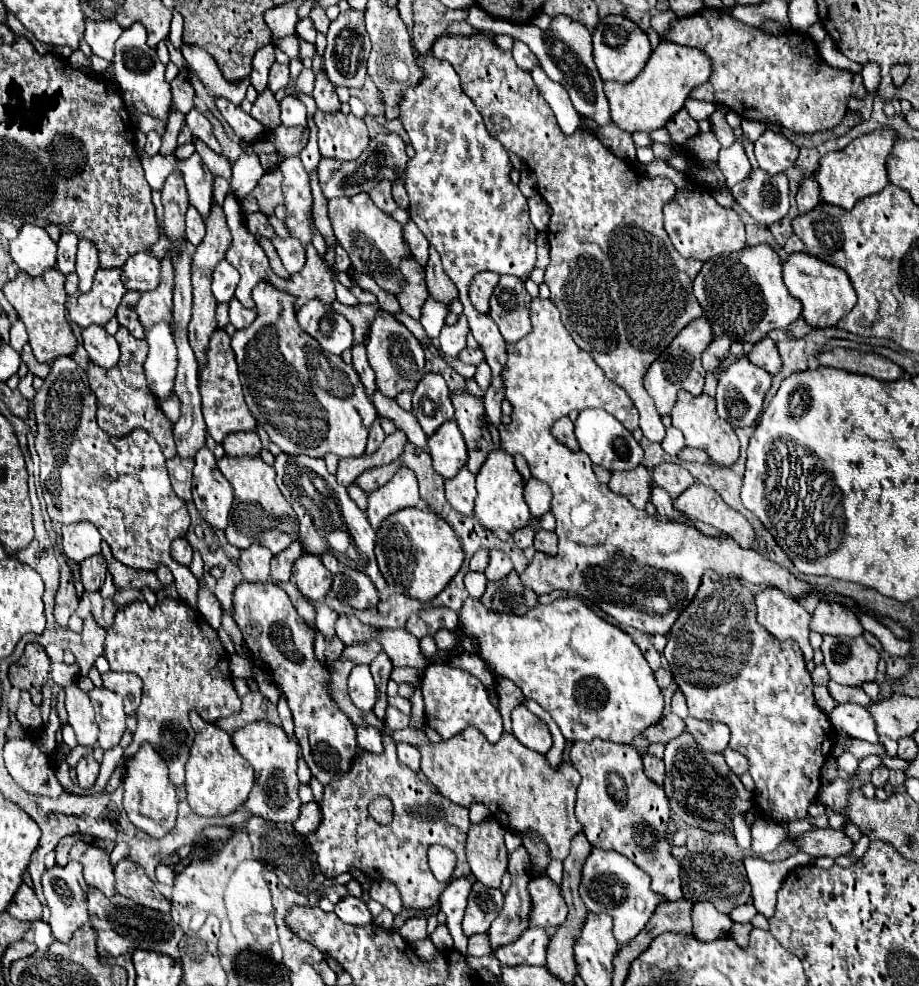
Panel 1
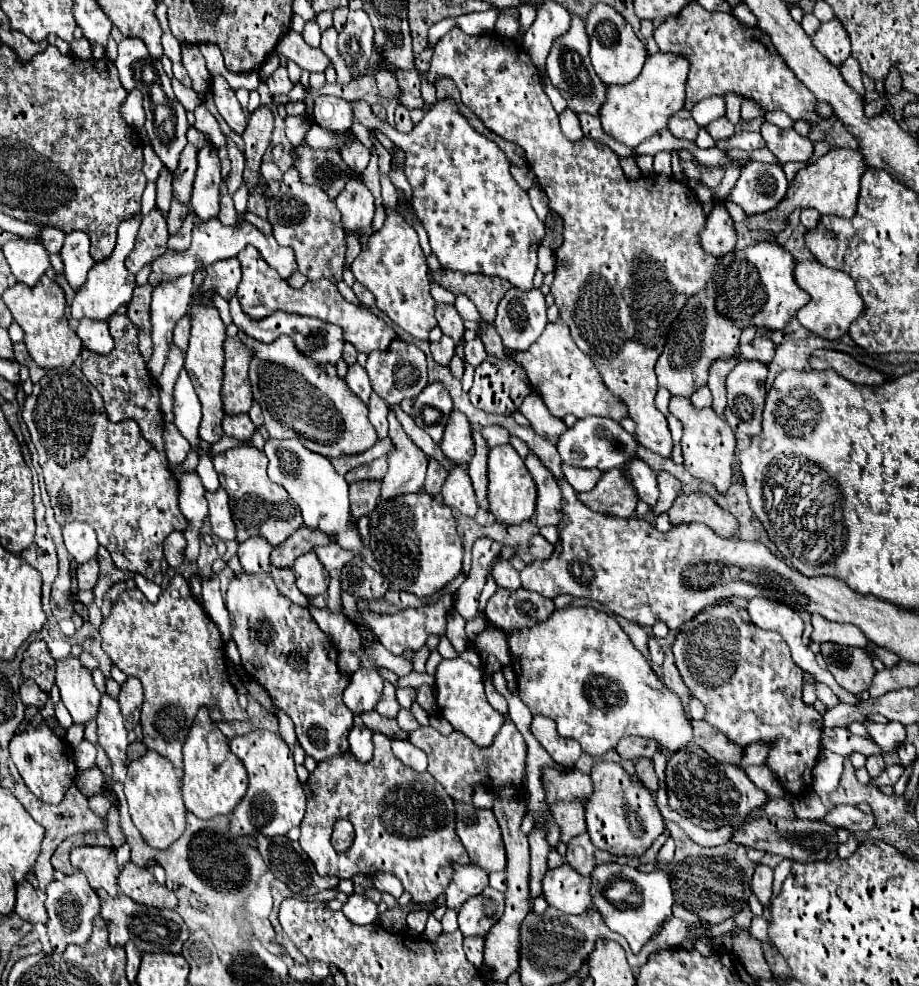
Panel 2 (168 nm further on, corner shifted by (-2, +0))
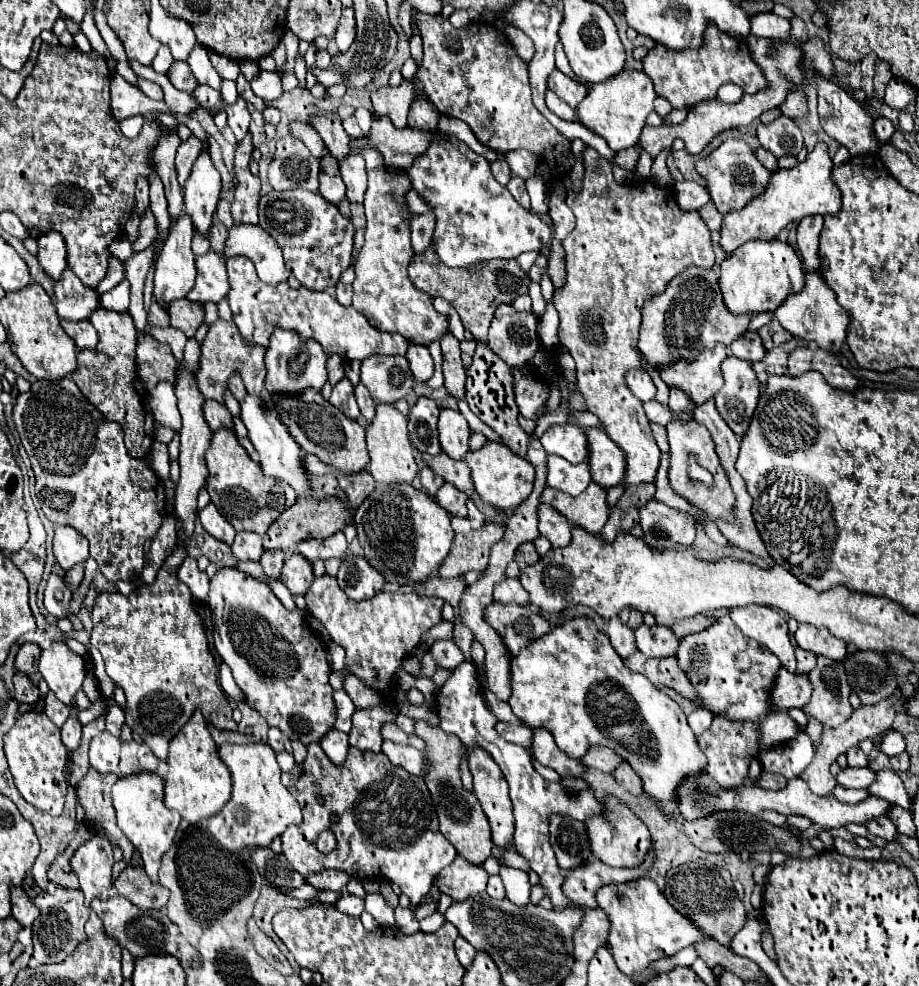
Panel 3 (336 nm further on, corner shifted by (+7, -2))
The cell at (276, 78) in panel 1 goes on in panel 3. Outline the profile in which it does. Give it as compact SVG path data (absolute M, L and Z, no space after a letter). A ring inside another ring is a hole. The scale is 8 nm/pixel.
M259 71L255 75L255 79L251 81L251 87L253 87L255 95L261 97L263 101L275 101L283 93L281 77L277 73L269 73L269 71Z

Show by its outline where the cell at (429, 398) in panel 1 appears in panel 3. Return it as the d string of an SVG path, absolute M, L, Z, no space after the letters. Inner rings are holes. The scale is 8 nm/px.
M419 397L409 413L409 435L417 451L439 455L441 445L437 439L437 415L439 407L429 397Z

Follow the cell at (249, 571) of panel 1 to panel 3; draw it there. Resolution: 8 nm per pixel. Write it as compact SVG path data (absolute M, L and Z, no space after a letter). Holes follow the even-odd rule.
M241 531L235 535L231 547L233 547L233 555L239 561L259 561L263 553L263 537L251 531Z

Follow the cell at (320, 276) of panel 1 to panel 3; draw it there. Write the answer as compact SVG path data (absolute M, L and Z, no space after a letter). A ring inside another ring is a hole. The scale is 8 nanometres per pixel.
M231 257L227 259L227 273L229 273L229 285L231 285L231 291L227 293L227 301L229 301L229 307L231 307L231 313L233 313L233 321L241 333L241 337L247 341L247 343L257 343L257 345L263 345L265 349L269 347L269 337L271 333L281 327L281 329L291 329L291 331L297 331L297 335L307 341L307 339L313 339L317 341L327 355L339 355L341 359L357 359L357 361L363 361L365 357L371 357L371 355L403 355L409 347L409 341L405 341L405 337L401 335L391 335L391 333L383 333L383 331L377 331L375 327L369 325L369 321L353 307L343 307L335 297L331 297L329 293L325 291L311 291L311 289L305 289L305 287L299 287L299 289L291 289L287 283L279 283L279 285L267 285L263 283L259 277L257 277L257 271L253 269L253 263L247 259L247 257Z

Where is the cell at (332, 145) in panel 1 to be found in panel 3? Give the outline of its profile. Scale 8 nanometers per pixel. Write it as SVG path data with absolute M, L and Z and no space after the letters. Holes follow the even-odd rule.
M353 155L347 161L341 163L341 175L347 187L347 199L349 203L363 203L363 195L367 189L367 171L365 161L361 155Z

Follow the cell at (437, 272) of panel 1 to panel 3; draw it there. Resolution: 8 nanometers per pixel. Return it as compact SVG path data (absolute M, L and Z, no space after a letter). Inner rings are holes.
M445 335L441 339L443 349L443 375L445 375L445 389L455 399L465 399L465 379L467 371L461 363L461 351L459 341L453 335Z

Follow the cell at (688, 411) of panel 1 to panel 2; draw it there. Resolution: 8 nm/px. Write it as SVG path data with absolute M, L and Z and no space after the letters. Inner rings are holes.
M672 397L670 399L670 413L680 419L684 427L682 435L682 453L684 453L684 467L698 479L710 481L716 485L720 493L726 493L732 483L732 467L738 463L736 457L736 437L730 431L730 425L714 413L712 407L696 409L692 401L686 397Z

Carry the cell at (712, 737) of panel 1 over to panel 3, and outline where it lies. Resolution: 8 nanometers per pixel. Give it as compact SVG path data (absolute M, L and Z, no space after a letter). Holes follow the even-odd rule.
M715 717L711 727L697 737L703 753L709 759L707 773L721 785L721 789L735 789L747 781L749 763L757 753L757 725L753 721L729 721L727 717Z

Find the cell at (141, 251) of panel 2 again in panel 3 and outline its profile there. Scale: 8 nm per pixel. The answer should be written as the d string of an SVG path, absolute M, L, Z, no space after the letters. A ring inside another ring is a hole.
M111 257L111 259L109 259L109 271L107 271L105 279L97 285L97 293L103 295L105 291L113 289L113 287L119 285L121 281L123 281L123 265L121 265L121 261L119 261L117 257Z

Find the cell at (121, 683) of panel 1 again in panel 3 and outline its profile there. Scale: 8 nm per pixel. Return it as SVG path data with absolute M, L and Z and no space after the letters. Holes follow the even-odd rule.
M113 705L113 707L109 709L107 717L105 717L105 725L107 725L107 731L109 731L111 735L119 737L123 723L125 723L125 713L123 713L123 711L121 711L117 705Z

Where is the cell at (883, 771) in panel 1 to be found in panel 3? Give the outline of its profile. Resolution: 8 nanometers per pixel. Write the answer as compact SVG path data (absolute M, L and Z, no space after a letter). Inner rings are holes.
M853 747L847 751L847 763L849 767L867 767L867 757L859 747Z

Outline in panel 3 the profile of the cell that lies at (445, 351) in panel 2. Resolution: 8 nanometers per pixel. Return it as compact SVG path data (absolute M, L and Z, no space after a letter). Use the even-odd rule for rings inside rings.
M409 345L405 357L409 361L409 369L415 381L427 381L433 375L433 359L429 349L421 345Z

